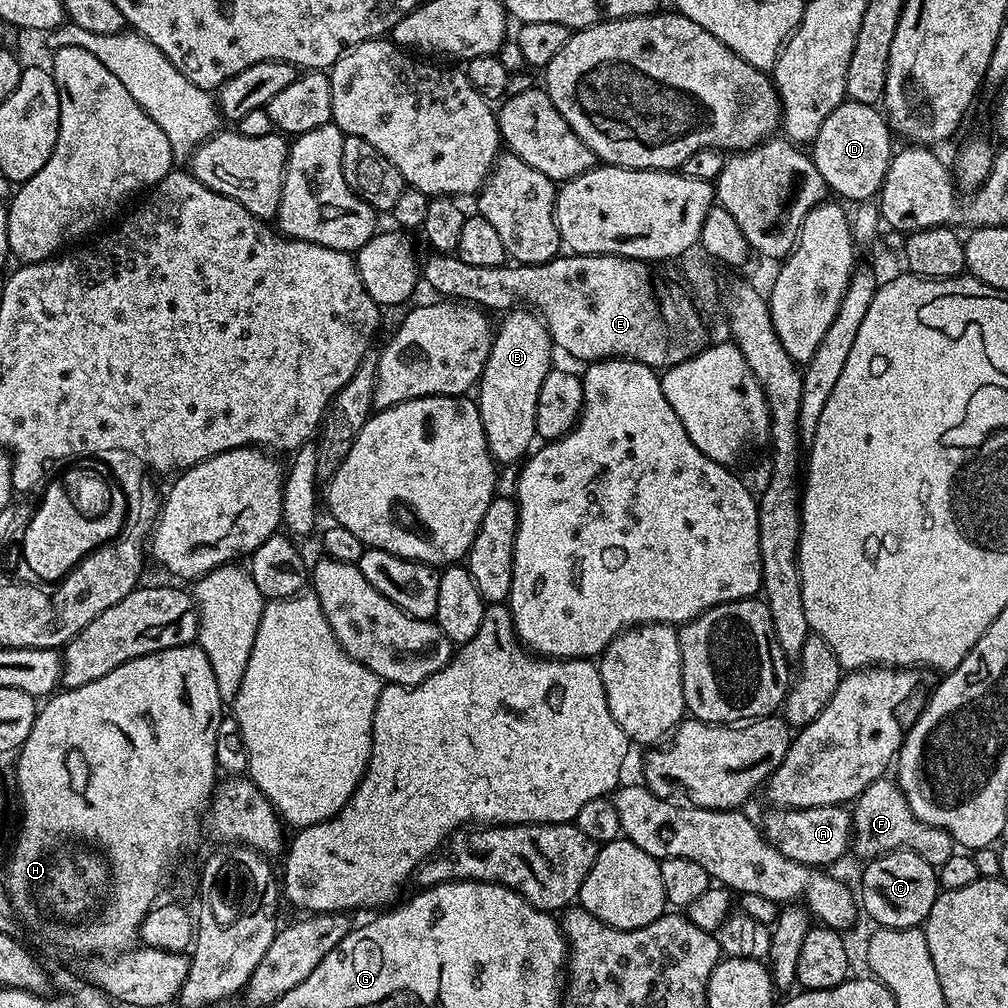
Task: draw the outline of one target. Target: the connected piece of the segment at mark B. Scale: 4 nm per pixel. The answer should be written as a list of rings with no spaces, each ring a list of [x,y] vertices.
[[[512,310],[501,320],[504,321],[495,329],[492,349],[486,358],[474,399],[480,407],[482,430],[492,459],[497,465],[504,466],[515,460],[523,461],[533,447],[532,440],[537,439],[538,390],[542,390],[546,374],[553,371],[554,345],[548,327],[535,311]]]

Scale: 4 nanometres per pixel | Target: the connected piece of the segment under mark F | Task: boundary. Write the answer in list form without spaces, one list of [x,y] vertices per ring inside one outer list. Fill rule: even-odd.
[[[881,778],[870,782],[866,790],[856,797],[851,805],[852,813],[852,843],[850,845],[853,853],[864,859],[864,862],[871,862],[877,856],[883,856],[885,852],[913,852],[921,856],[927,864],[939,869],[946,858],[950,858],[953,852],[957,851],[958,845],[952,839],[945,828],[930,826],[922,822],[910,810],[910,802],[902,794],[900,785],[892,778]]]

